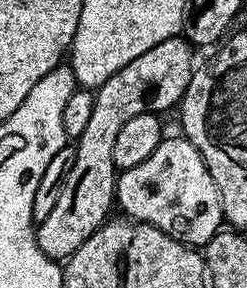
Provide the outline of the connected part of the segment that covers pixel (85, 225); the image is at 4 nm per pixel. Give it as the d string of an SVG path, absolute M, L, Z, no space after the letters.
M175 36L156 44L156 48L148 48L148 52L143 52L132 60L132 64L124 64L116 76L104 80L102 86L97 87L94 103L92 104L92 117L88 119L88 124L84 127L84 132L76 140L76 148L73 147L74 163L72 172L68 172L68 180L64 180L64 189L60 191L60 197L56 199L56 208L44 216L44 220L37 223L38 243L40 252L44 256L55 260L68 260L88 240L88 236L96 233L102 225L111 217L110 209L113 211L116 206L116 191L118 188L119 171L114 169L112 160L112 147L116 144L116 132L132 120L132 116L141 114L161 115L162 110L170 110L181 103L184 92L188 88L191 76L196 69L194 62L195 51L192 49L185 37Z

